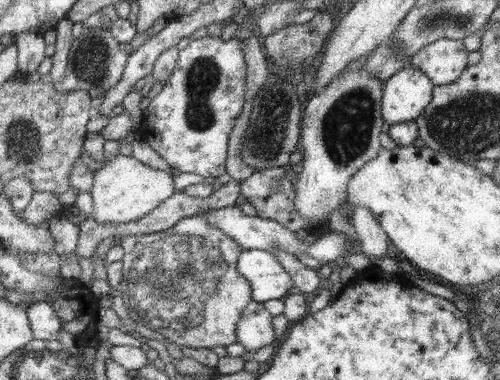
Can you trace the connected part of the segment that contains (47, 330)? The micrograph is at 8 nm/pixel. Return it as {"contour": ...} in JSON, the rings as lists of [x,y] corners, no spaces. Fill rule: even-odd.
{"contour":[[[45,301],[33,303],[31,307],[27,307],[26,313],[29,315],[35,339],[59,342],[62,323],[49,303]]]}

